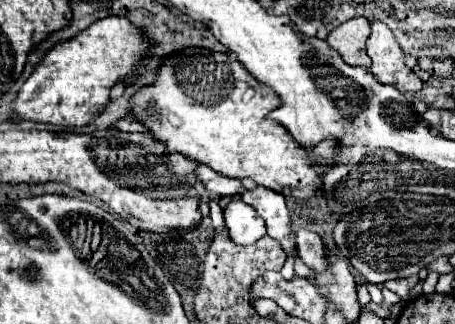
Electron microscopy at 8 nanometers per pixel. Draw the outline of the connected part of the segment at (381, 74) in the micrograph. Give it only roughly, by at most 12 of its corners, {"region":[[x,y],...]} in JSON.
{"region":[[383,22],[367,40],[371,74],[399,92],[423,82],[405,66],[405,54]]}

